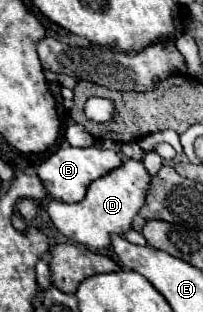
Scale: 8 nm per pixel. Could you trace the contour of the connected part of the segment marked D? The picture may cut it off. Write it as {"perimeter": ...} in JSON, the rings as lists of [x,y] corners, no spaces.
{"perimeter":[[[126,157],[120,167],[112,169],[110,173],[102,175],[100,179],[92,181],[88,187],[88,193],[78,203],[62,203],[62,201],[50,201],[48,203],[48,215],[56,229],[66,235],[68,239],[82,243],[90,249],[104,249],[110,245],[110,235],[118,233],[124,235],[136,217],[136,213],[146,203],[146,195],[152,187],[152,175],[144,167],[144,161]]]}

